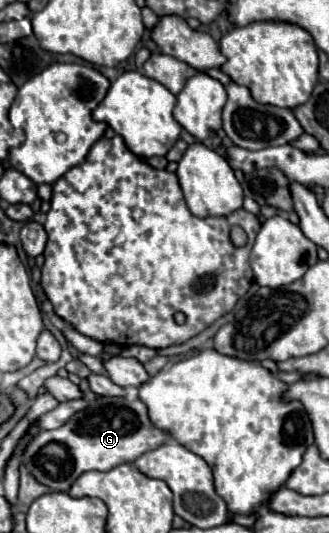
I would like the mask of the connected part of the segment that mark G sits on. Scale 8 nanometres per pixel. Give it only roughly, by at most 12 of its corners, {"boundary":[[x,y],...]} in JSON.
{"boundary":[[97,397],[39,431],[23,465],[67,493],[85,471],[111,471],[171,435],[147,407]]}

